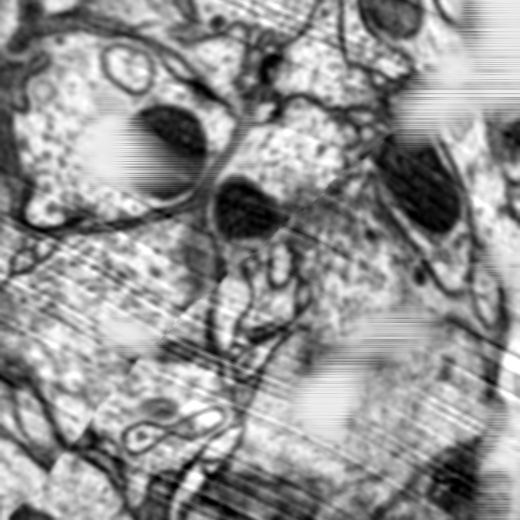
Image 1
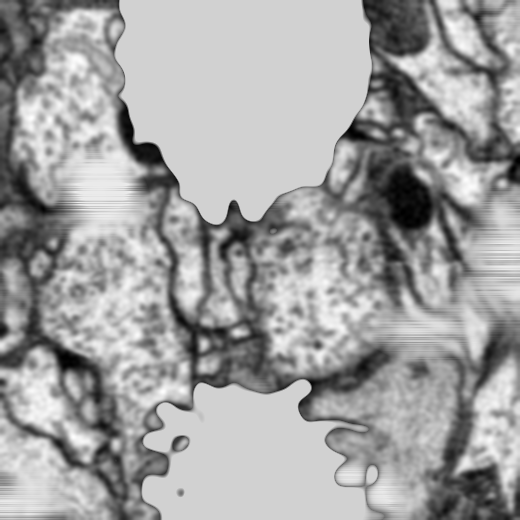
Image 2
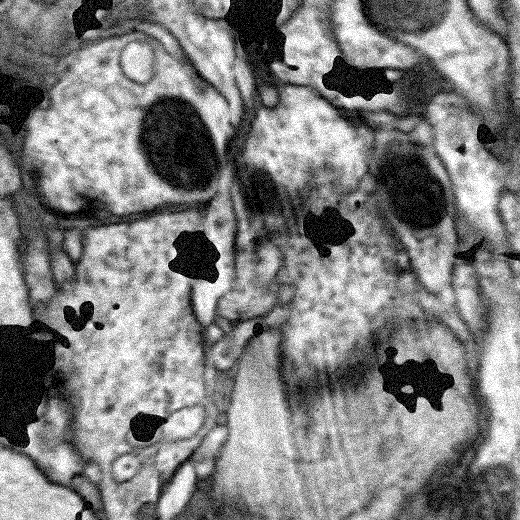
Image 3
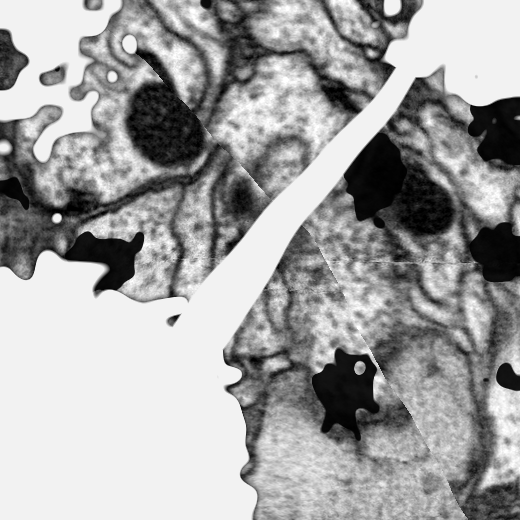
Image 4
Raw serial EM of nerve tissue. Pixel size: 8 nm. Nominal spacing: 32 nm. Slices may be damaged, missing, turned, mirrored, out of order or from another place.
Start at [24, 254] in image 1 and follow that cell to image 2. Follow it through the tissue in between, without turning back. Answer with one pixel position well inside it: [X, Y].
[42, 264]

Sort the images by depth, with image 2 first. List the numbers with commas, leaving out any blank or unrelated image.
2, 4, 3, 1

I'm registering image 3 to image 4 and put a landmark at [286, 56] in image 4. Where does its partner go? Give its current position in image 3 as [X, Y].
[300, 89]

